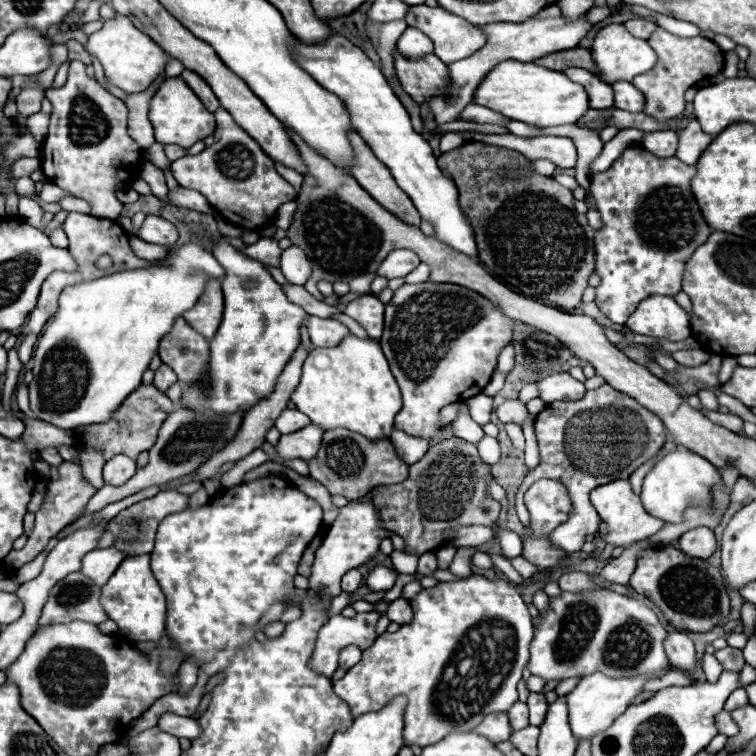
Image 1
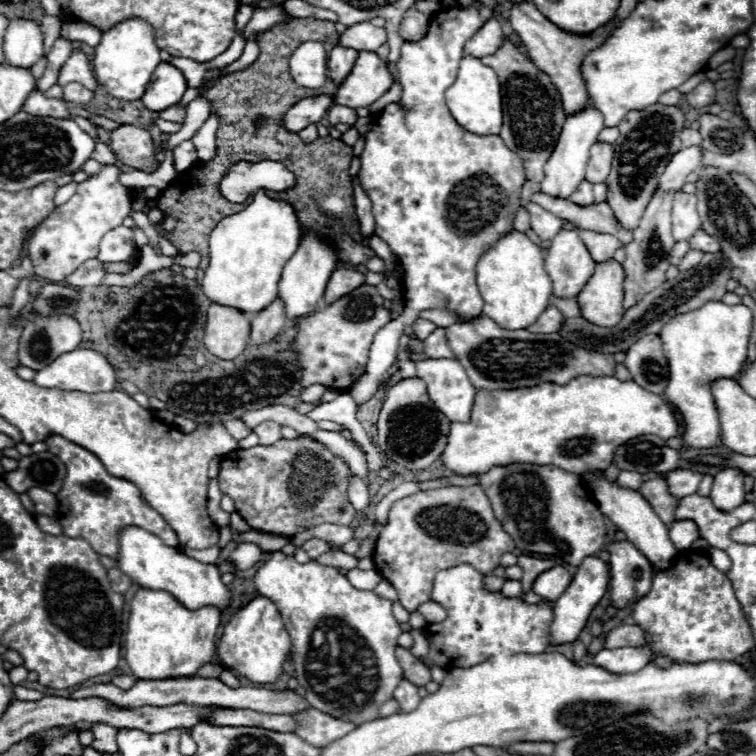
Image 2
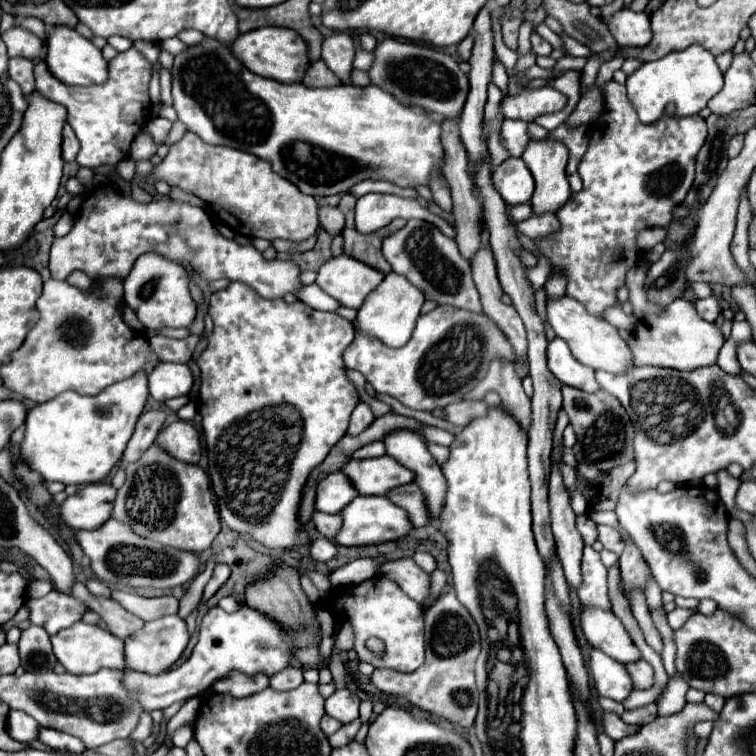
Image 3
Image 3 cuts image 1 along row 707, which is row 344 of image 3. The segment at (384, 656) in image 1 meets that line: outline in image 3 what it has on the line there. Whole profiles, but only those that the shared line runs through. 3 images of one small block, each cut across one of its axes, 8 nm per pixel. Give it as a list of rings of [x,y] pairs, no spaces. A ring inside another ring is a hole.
[[[436,306],[432,312],[422,314],[418,318],[416,330],[406,346],[388,348],[378,338],[364,334],[362,330],[356,330],[354,342],[348,344],[342,358],[346,368],[362,372],[366,382],[372,384],[372,388],[378,394],[388,394],[412,410],[434,410],[434,408],[444,408],[448,404],[462,400],[466,392],[470,392],[474,386],[478,386],[484,380],[492,360],[498,358],[504,362],[516,362],[516,352],[512,350],[512,344],[508,342],[504,332],[496,326],[496,322],[492,322],[492,318],[488,318],[484,312],[476,314],[470,310],[454,308],[454,306]]]

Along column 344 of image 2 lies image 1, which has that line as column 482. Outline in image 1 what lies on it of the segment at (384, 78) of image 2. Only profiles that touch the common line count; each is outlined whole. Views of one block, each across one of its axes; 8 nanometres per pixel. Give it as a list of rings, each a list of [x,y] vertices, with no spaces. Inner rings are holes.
[[[504,60],[488,76],[484,76],[472,102],[504,114],[506,118],[534,124],[538,128],[574,124],[588,110],[588,94],[580,84],[568,80],[556,70],[536,66],[534,62],[522,64],[516,60]]]

